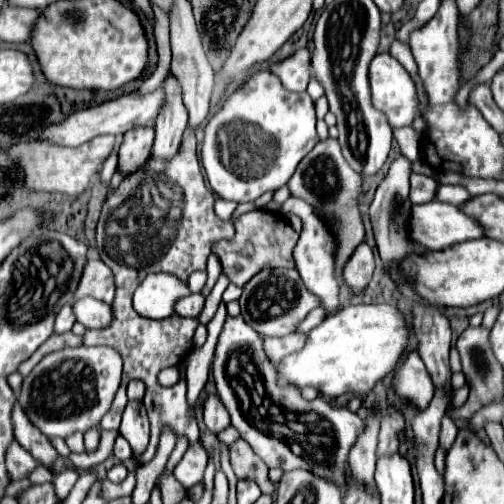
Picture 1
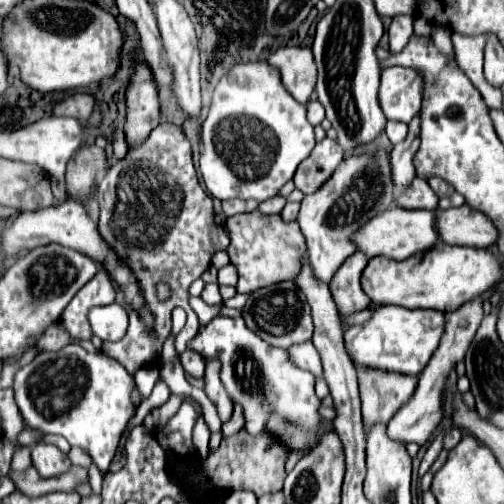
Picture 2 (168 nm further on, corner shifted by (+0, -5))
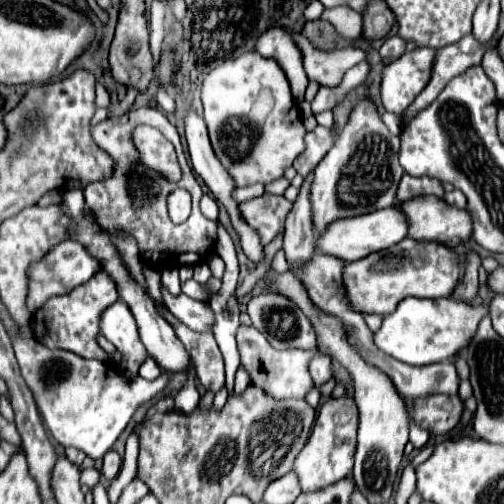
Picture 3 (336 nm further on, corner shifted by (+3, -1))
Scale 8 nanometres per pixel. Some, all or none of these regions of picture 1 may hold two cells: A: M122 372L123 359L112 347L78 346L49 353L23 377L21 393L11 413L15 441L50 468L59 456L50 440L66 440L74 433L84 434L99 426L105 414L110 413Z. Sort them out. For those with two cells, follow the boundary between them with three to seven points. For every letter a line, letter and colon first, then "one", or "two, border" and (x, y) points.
A: two, border (16, 400), (21, 404), (27, 418), (49, 440)

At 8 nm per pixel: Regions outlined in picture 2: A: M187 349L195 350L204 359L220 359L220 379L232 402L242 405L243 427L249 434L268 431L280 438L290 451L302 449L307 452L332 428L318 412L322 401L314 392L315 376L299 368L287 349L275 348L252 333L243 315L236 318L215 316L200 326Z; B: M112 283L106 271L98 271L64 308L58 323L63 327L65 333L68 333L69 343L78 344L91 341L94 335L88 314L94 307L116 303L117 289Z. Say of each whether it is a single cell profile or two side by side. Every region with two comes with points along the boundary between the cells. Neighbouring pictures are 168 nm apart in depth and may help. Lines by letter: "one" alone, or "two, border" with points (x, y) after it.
A: one
B: one

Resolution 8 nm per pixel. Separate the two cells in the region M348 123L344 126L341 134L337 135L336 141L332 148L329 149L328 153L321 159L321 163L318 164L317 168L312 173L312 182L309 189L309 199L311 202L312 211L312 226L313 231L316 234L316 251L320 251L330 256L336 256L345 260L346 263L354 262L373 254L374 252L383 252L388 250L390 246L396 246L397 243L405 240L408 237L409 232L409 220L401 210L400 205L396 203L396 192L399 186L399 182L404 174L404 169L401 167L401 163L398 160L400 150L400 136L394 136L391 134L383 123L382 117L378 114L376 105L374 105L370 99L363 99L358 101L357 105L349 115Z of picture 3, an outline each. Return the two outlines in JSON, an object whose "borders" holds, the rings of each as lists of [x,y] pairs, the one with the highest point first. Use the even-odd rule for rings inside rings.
{"borders":[[[[370,99],[358,101],[348,123],[312,173],[309,199],[312,226],[320,237],[329,224],[396,205],[396,192],[404,169],[398,160],[400,136],[391,134]]],[[[396,204],[359,217],[344,218],[329,224],[328,229],[320,237],[316,237],[316,251],[336,256],[345,260],[346,263],[354,262],[374,252],[383,252],[390,246],[396,246],[408,237],[408,232],[409,220],[400,205]]]]}

